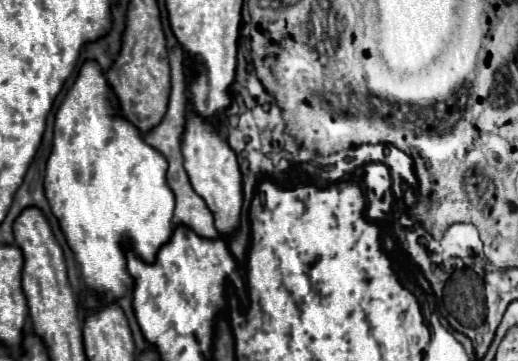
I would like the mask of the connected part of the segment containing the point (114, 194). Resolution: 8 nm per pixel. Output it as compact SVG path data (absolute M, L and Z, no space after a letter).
M84 61L84 65L80 67L78 71L78 77L74 81L74 85L68 89L58 113L56 113L56 123L54 123L54 147L52 147L52 155L48 159L48 165L46 165L46 179L44 179L44 189L46 189L46 197L50 201L50 207L52 207L52 213L58 217L60 221L60 227L66 235L66 241L70 245L70 249L74 251L76 255L76 261L80 263L80 271L82 271L82 279L86 283L86 287L90 291L96 291L98 295L102 295L104 301L114 301L118 297L122 297L128 289L132 289L132 277L128 275L128 269L126 269L126 251L124 251L124 243L130 245L140 259L152 263L156 259L156 253L158 249L170 239L172 235L172 213L174 213L174 197L172 197L172 189L168 187L166 183L166 169L168 169L168 163L164 161L164 155L156 149L152 149L144 139L142 139L142 133L140 129L136 129L122 113L120 113L120 103L116 101L116 95L112 93L108 81L106 81L106 75L102 73L102 67L96 63L96 61Z

